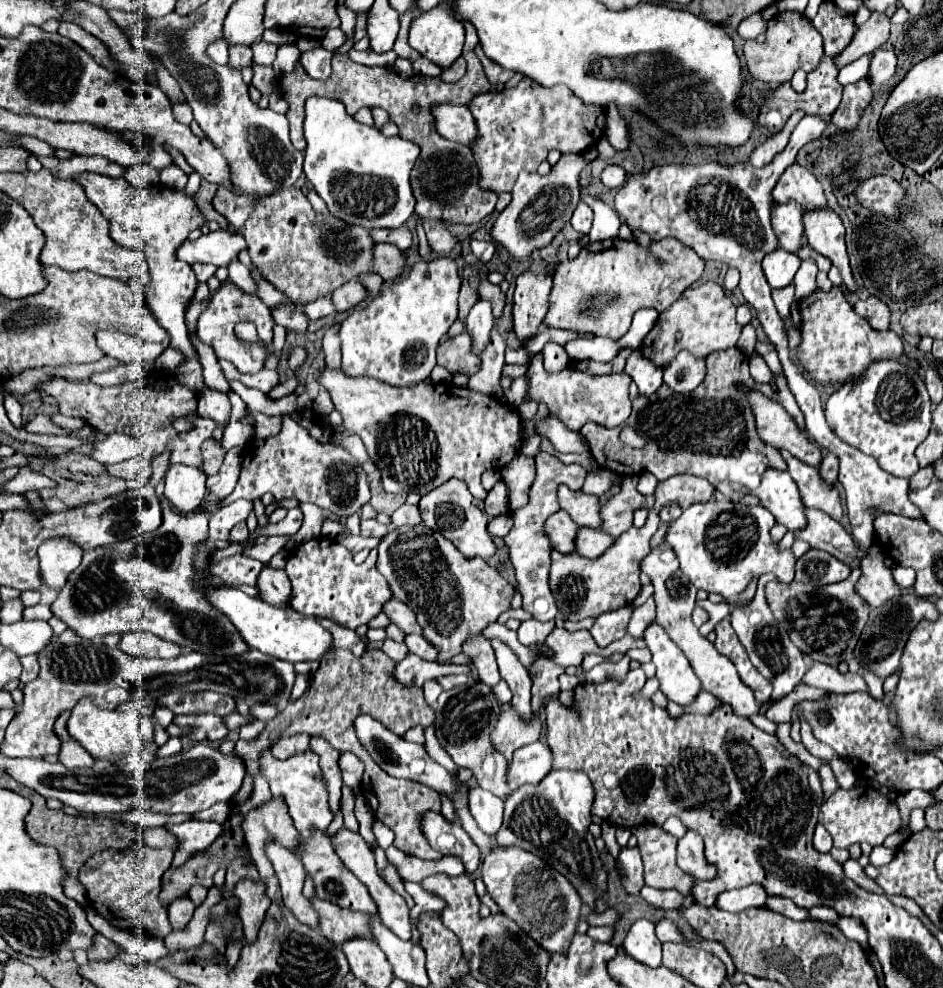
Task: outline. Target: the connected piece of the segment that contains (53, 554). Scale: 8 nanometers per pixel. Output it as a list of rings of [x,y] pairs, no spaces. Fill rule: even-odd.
[[[50,538],[38,548],[40,568],[50,588],[60,590],[68,574],[80,566],[82,548],[70,538]]]

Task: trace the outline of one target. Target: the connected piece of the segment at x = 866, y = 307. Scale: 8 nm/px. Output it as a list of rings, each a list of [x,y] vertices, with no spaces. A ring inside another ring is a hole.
[[[870,296],[868,300],[860,300],[860,302],[854,306],[854,310],[856,310],[858,316],[866,318],[874,330],[886,330],[886,328],[888,328],[890,310],[888,310],[888,306],[886,306],[882,300]]]

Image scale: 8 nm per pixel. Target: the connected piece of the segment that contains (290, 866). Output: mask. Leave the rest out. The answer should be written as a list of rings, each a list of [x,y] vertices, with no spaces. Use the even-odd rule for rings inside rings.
[[[270,842],[266,846],[266,854],[272,860],[272,866],[278,874],[280,880],[280,890],[282,890],[282,898],[286,908],[306,926],[310,928],[318,928],[320,916],[318,912],[312,908],[312,904],[308,902],[310,898],[302,896],[302,888],[304,888],[304,878],[306,878],[306,870],[300,862],[300,858],[286,850],[284,846],[280,846],[278,842]]]

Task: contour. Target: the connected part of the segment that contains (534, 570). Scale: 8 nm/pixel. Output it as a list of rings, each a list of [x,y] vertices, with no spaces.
[[[540,452],[536,456],[536,478],[532,482],[530,488],[530,498],[528,504],[514,510],[512,518],[514,518],[514,526],[508,532],[508,536],[504,536],[506,546],[510,548],[510,560],[516,568],[516,580],[518,580],[518,592],[524,598],[524,610],[528,610],[536,620],[540,622],[548,622],[554,620],[558,614],[558,608],[554,604],[552,598],[552,590],[548,584],[548,572],[550,572],[550,552],[552,552],[552,542],[544,530],[544,522],[556,514],[560,510],[558,504],[558,486],[566,484],[572,490],[580,490],[586,478],[586,470],[578,464],[564,464],[560,462],[556,456]]]

